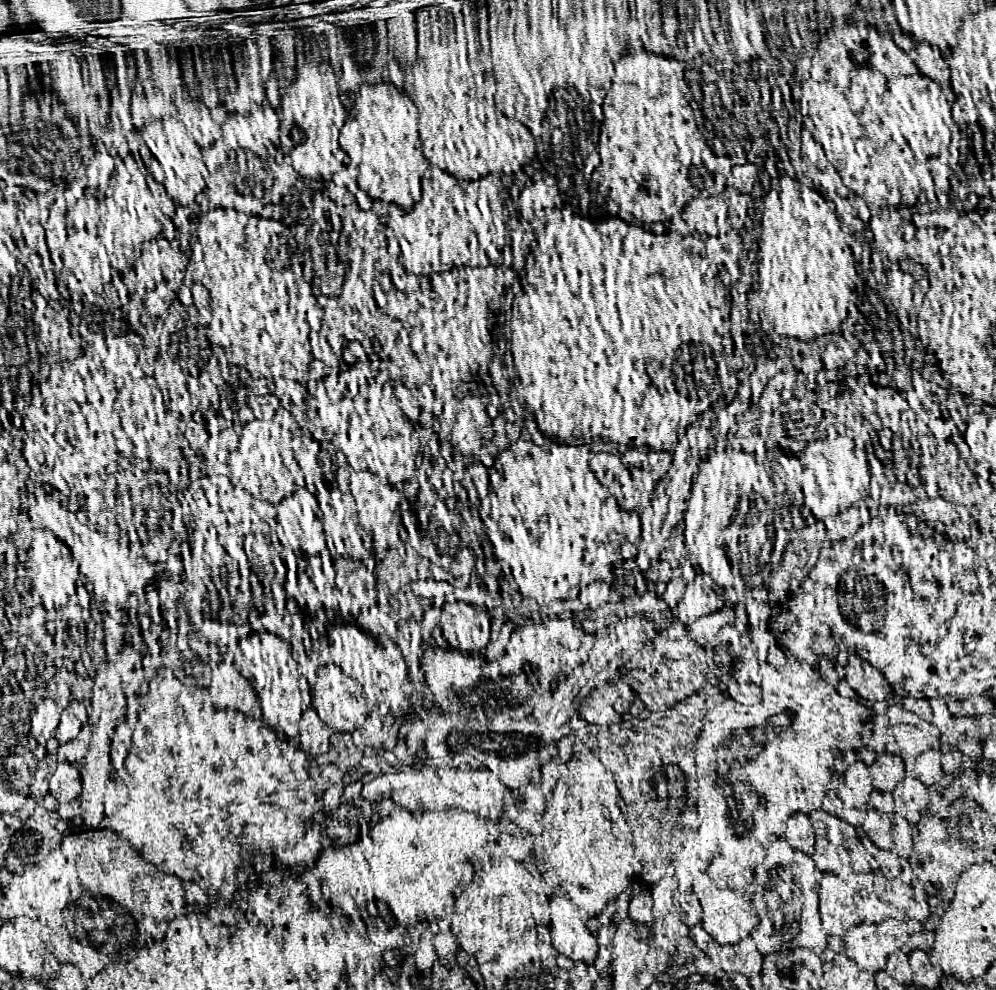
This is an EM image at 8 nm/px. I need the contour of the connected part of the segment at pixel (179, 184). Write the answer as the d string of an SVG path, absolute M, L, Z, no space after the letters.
M174 120L174 122L166 124L164 130L158 130L154 134L142 132L140 138L146 144L146 148L150 150L150 154L156 158L156 162L152 162L148 166L148 170L152 172L154 180L160 182L166 188L166 194L172 202L190 204L190 202L194 202L194 196L198 192L206 190L208 170L206 170L206 164L202 160L202 150L192 140L192 136L188 134L188 130L184 128L184 124L180 120Z

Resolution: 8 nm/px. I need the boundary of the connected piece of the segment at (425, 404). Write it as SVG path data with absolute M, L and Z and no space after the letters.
M422 384L422 386L418 388L418 400L420 400L422 410L428 412L428 414L432 414L432 408L434 408L434 394L432 394L432 390L430 390L428 384Z

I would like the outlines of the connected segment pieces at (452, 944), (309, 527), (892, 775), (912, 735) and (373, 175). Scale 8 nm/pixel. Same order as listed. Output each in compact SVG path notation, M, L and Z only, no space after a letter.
M442 930L438 932L434 938L432 938L432 944L434 944L434 950L438 954L438 958L442 960L442 964L446 968L456 968L456 952L458 952L458 944L456 944L456 938L450 930Z
M298 488L294 496L282 500L276 510L274 534L286 550L298 554L314 556L324 548L320 510L306 488Z
M880 754L870 768L872 788L876 790L894 790L894 786L904 778L906 770L900 756Z
M906 722L896 724L896 726L892 728L892 734L894 734L898 746L902 748L902 752L904 752L908 758L916 758L916 756L920 756L924 750L930 748L928 738L926 738L916 726L912 726L912 724L906 724Z
M376 84L376 86L362 86L356 94L356 100L347 110L347 118L340 134L338 144L348 156L348 164L354 168L354 182L370 200L384 200L396 204L402 210L412 208L420 200L420 176L428 162L420 154L420 140L418 140L418 112L410 98L396 90L390 84Z

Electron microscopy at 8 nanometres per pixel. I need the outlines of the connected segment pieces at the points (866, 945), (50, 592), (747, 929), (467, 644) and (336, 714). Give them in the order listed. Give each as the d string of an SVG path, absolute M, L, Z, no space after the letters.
M866 922L850 926L844 934L844 954L858 964L864 972L876 974L886 966L886 960L908 940L904 926L896 922Z
M36 530L30 550L28 550L28 572L32 580L32 590L38 594L42 606L46 610L56 610L68 604L76 592L78 564L70 556L70 552L46 530Z
M698 872L694 876L692 882L692 892L698 896L700 906L702 906L702 928L718 942L718 944L734 944L740 938L748 936L756 924L756 912L752 910L750 900L736 892L736 890L728 890L728 888L718 888L706 872Z
M450 602L442 606L440 618L442 638L456 650L478 650L488 644L490 622L480 608L464 602Z
M336 664L318 666L314 690L312 690L312 708L318 712L318 718L322 720L322 724L326 724L330 730L336 730L336 732L358 728L362 718L366 716L366 704L356 686L356 680L346 676Z

